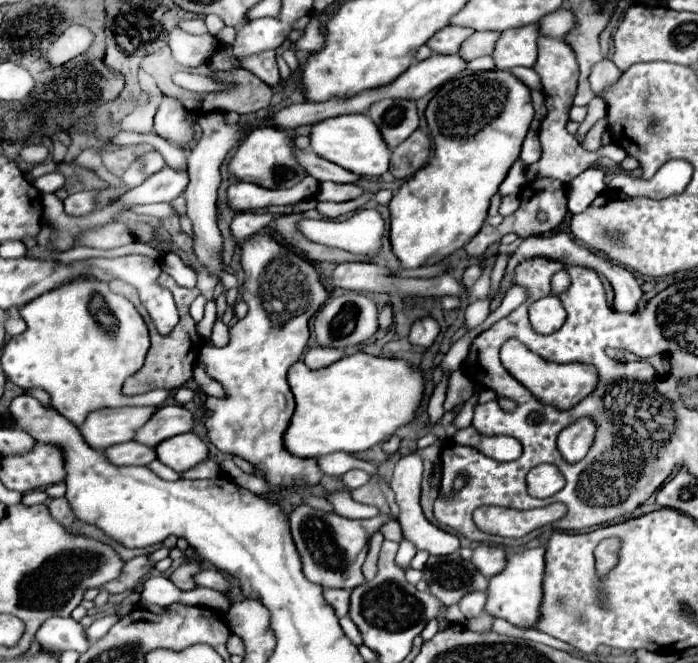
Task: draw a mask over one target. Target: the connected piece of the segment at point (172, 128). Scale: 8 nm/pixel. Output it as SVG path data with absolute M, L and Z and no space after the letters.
M163 98L157 114L155 114L155 132L171 144L187 148L195 134L195 122L187 118L185 108L175 98Z

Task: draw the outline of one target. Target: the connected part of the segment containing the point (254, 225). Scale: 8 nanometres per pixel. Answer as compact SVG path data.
M237 214L231 222L231 234L235 240L243 240L247 236L253 236L257 232L263 232L271 220L275 220L279 214L265 214L265 216L255 216L255 214Z

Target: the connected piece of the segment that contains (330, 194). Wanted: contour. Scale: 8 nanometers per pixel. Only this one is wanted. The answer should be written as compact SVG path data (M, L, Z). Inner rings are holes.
M321 182L319 192L315 198L317 202L347 202L355 200L363 194L365 190L359 184L337 184L333 182ZM355 186L357 186L357 196L355 196Z

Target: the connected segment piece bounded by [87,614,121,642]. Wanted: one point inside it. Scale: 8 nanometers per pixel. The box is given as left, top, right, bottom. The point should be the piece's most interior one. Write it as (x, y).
(101, 625)

